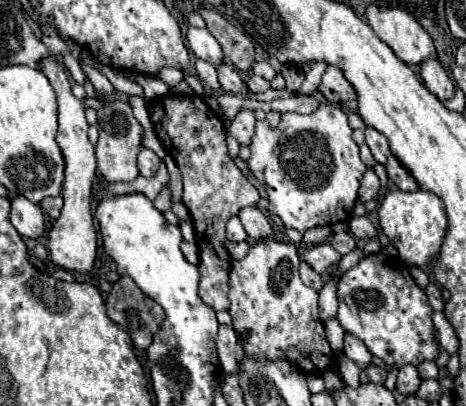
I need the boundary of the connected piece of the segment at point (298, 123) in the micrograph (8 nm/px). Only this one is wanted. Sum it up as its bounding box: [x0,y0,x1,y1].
[247,103,367,233]

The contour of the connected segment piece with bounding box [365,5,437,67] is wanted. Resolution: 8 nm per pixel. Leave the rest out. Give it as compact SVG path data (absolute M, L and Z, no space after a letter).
M369 5L365 17L377 37L387 43L403 63L415 67L431 57L437 59L429 33L407 11Z

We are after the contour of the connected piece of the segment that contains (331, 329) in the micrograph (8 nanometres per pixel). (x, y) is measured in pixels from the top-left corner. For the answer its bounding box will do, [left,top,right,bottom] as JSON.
[325,319,345,355]

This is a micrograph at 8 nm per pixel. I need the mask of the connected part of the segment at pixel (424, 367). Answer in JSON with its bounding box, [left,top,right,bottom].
[417,361,437,379]

